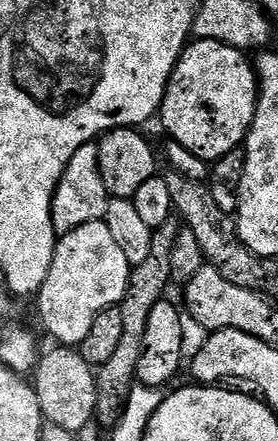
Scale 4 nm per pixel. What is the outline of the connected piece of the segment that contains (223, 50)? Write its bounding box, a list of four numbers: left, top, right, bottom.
[158,40,256,163]

